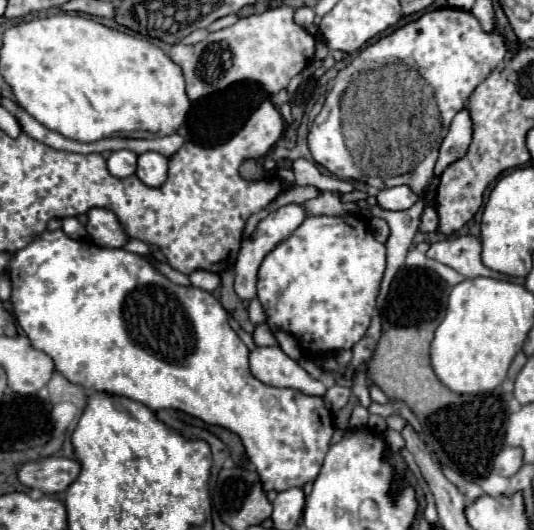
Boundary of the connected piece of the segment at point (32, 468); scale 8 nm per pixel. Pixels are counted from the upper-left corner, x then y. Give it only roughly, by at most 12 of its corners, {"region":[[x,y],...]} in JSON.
{"region":[[47,457],[25,463],[19,481],[43,493],[65,491],[79,461]]}

